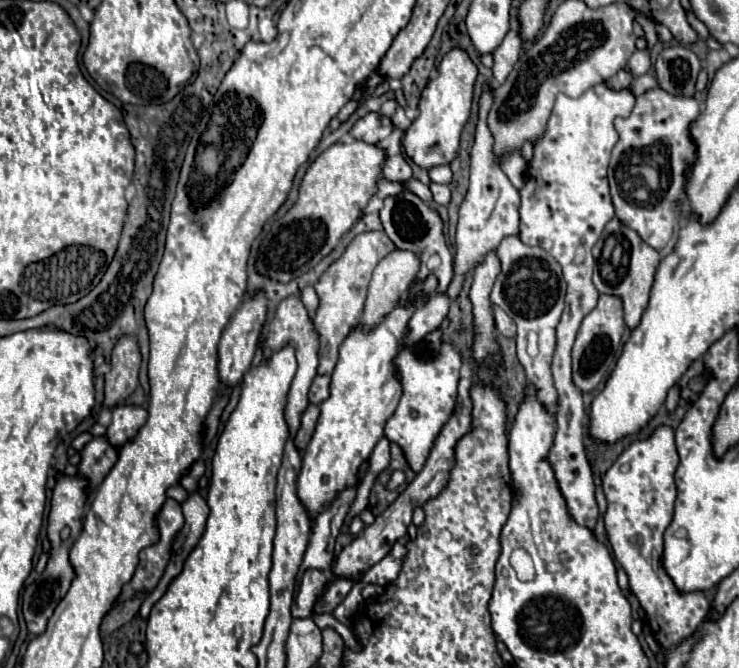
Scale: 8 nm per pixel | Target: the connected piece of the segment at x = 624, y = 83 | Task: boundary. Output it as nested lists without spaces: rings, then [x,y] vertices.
[[[618,71],[614,77],[610,77],[606,81],[606,85],[610,89],[628,89],[630,87],[630,81],[632,81],[632,75],[626,73],[626,71]]]

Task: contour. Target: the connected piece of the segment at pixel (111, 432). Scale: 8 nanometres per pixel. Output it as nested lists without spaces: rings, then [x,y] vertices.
[[[118,405],[112,409],[112,423],[106,431],[106,437],[112,445],[120,447],[126,441],[130,441],[138,429],[146,423],[146,409],[140,405]]]

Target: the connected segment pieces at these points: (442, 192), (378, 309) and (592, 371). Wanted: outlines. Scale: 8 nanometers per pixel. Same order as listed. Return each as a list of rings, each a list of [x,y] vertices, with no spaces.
[[[430,183],[430,191],[432,191],[432,197],[438,205],[448,205],[450,203],[450,189],[446,185]]]
[[[390,251],[374,269],[362,313],[362,323],[366,327],[376,325],[394,307],[394,301],[398,301],[398,297],[410,287],[418,271],[420,257],[414,251]]]
[[[600,295],[598,305],[586,315],[586,319],[580,325],[580,331],[576,335],[576,343],[572,347],[572,377],[580,391],[588,393],[592,391],[600,381],[606,379],[610,363],[614,363],[620,339],[624,333],[624,311],[622,311],[622,299],[616,295]]]

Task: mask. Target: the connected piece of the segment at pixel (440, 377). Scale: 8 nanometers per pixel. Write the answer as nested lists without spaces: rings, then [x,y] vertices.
[[[442,345],[442,349],[428,359],[420,359],[412,349],[402,349],[394,363],[398,365],[398,375],[402,377],[402,397],[394,415],[386,423],[384,435],[388,441],[400,445],[410,469],[418,473],[424,467],[440,429],[450,419],[454,409],[462,359],[452,345]]]

